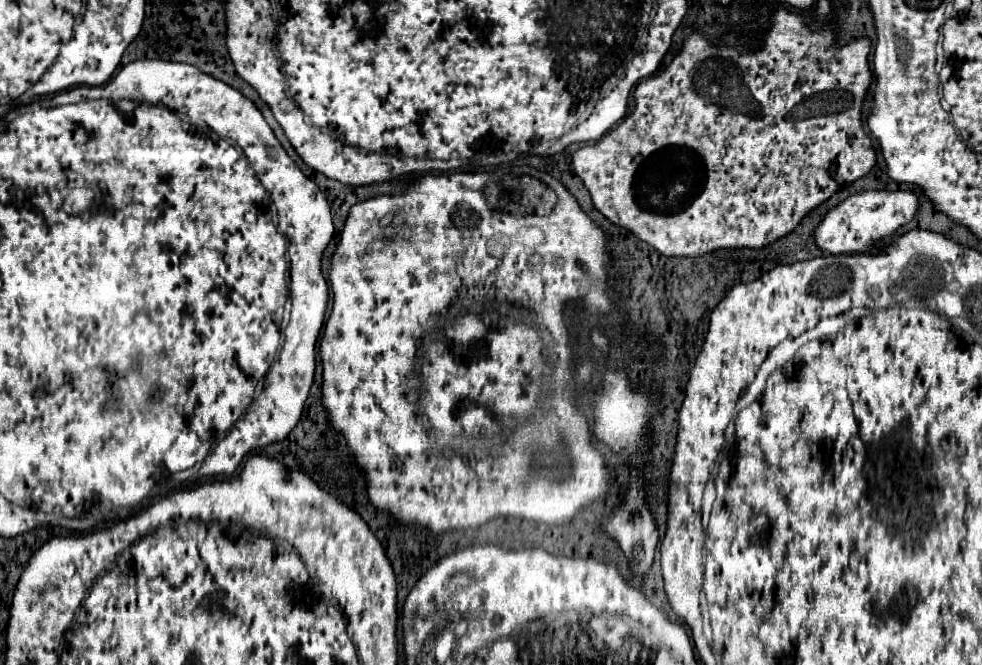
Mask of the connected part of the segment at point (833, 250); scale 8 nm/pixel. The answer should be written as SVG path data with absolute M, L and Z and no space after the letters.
M913 188L867 190L851 194L825 214L821 224L815 228L815 244L819 250L825 250L829 254L845 254L845 252L879 254L883 248L881 240L895 234L901 226L911 222L919 210L919 204L921 202Z

